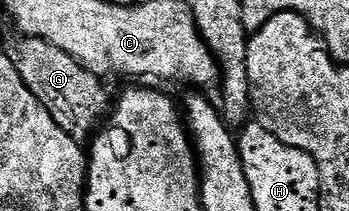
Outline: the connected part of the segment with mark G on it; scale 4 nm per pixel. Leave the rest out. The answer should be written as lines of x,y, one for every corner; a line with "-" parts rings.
23,36
20,41
16,64
24,83
30,88
32,95
40,99
40,103
65,133
69,133
79,143
85,142
86,133
93,134
112,109
112,97
110,101
102,86
103,78
90,73
72,55
66,54
50,42
28,36

